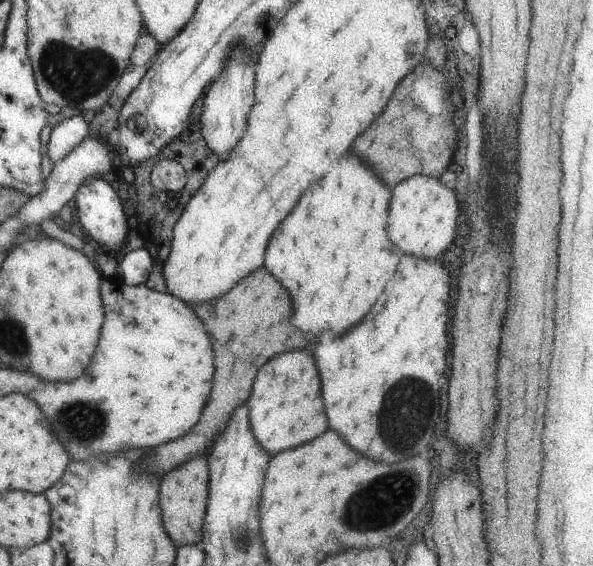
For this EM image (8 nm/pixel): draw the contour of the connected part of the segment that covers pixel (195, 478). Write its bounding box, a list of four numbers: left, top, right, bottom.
[159,456,209,544]

